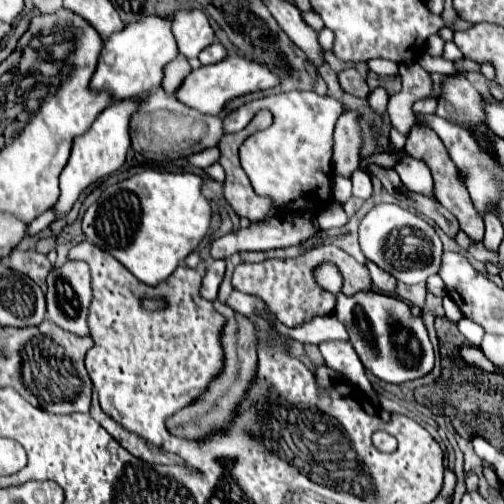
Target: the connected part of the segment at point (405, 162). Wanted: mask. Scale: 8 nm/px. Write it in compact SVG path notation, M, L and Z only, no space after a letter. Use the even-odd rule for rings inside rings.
M405 156L395 166L395 170L401 176L401 182L409 190L421 192L421 194L427 194L427 196L433 196L433 178L431 178L431 170L429 170L429 166L425 166L425 162L415 160L411 156Z

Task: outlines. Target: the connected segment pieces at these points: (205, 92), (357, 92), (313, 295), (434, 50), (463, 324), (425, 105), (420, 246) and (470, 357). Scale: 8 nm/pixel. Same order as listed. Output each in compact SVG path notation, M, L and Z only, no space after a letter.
M231 54L225 60L211 64L211 66L201 66L199 70L193 70L185 80L183 86L177 90L177 100L185 102L185 106L191 106L195 110L201 110L205 114L219 114L225 106L235 96L257 92L257 90L267 90L279 84L279 76L269 70L267 64L257 62L257 60L247 60L239 54Z
M347 68L347 70L339 72L337 78L339 78L339 84L341 84L343 92L353 94L353 96L359 96L359 98L365 98L369 94L369 88L365 84L365 78L355 68Z
M317 246L297 258L268 259L261 264L251 264L251 268L247 268L247 264L239 264L235 268L231 284L235 290L257 296L261 302L265 302L265 306L269 308L269 312L273 314L273 318L277 322L281 322L287 328L295 328L295 326L311 320L315 314L331 314L335 310L335 302L337 302L335 296L331 292L323 290L315 282L315 276L313 276L313 270L323 262L331 262L341 270L341 276L343 276L341 292L345 296L373 290L369 268L365 268L365 264L359 264L355 258L351 258L347 252L343 252L337 246Z
M433 34L433 36L429 36L429 40L427 40L427 52L431 54L431 56L441 56L441 50L443 50L443 38L439 36L439 34Z
M461 318L459 320L459 330L461 330L461 334L469 340L469 342L473 342L475 346L479 346L483 340L483 336L485 331L479 324L475 324L475 322L471 322L469 318Z
M427 98L427 100L419 100L413 104L413 112L419 114L433 114L437 108L437 100L435 98Z
M379 204L367 212L359 226L359 246L365 260L377 264L403 284L419 284L439 272L441 240L431 224L395 204Z
M463 348L463 350L461 350L461 356L463 356L463 360L465 360L465 362L475 364L475 366L483 368L485 372L501 374L501 368L497 368L493 362L489 362L489 360L481 354L481 350L479 350L479 348Z

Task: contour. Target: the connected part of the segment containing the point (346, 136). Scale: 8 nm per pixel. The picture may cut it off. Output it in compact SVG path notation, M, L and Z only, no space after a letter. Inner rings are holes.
M345 112L335 128L333 168L335 174L341 174L345 178L349 178L357 168L361 168L363 136L357 118L357 112Z

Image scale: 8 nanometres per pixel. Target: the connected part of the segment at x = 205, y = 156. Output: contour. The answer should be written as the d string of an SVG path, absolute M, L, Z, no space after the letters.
M209 148L209 150L203 150L203 152L197 152L193 156L187 158L187 162L195 168L207 168L211 164L215 164L219 160L219 150L217 148Z

